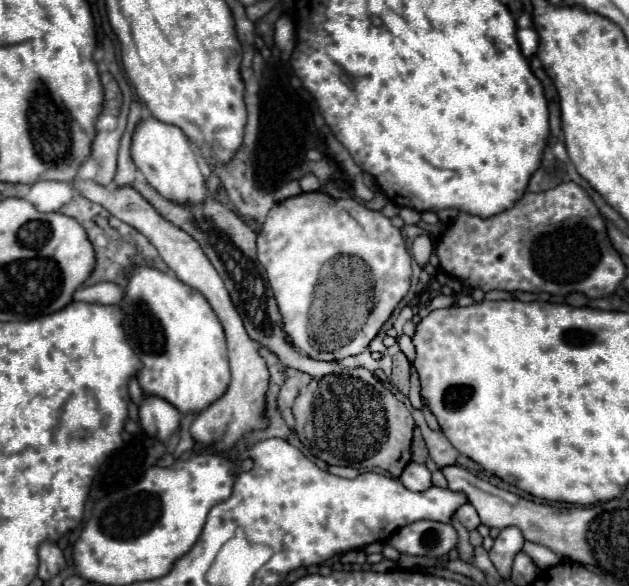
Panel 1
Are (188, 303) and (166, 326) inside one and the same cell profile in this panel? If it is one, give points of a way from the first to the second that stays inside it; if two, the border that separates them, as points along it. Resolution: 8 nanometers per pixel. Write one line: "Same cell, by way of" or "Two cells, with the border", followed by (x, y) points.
Same cell, by way of (185, 322)

